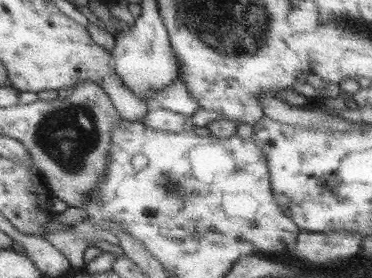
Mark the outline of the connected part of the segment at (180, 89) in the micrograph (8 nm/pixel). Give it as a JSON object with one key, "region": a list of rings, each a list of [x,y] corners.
{"region":[[[180,76],[172,85],[161,89],[161,91],[155,91],[152,99],[154,99],[154,103],[160,105],[160,108],[184,116],[192,116],[201,109],[198,102],[189,96],[185,81]]]}

